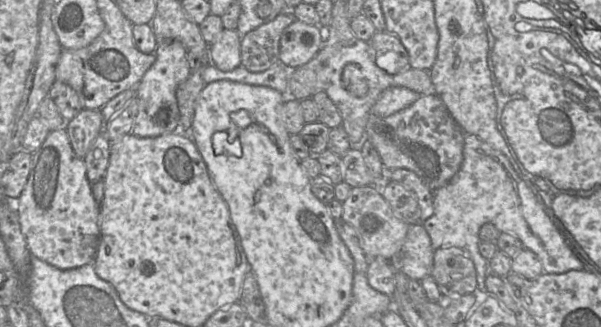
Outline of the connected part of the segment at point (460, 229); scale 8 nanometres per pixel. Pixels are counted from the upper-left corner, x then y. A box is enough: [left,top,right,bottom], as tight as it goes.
[421,134,585,298]

